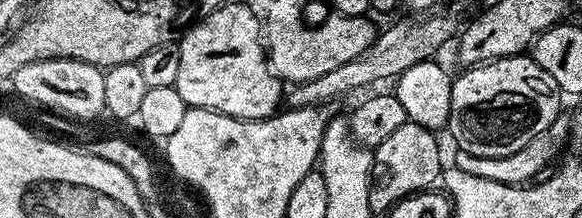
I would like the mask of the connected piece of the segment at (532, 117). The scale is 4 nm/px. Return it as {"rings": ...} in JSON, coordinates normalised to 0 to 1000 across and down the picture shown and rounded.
{"rings":[[[904,248],[845,271],[840,289],[804,303],[790,344],[780,349],[766,596],[782,633],[780,670],[799,702],[813,702],[813,720],[875,720],[875,702],[888,702],[888,683],[909,665],[923,610],[943,592],[947,560],[964,523],[960,450],[964,422],[957,372]]]}

